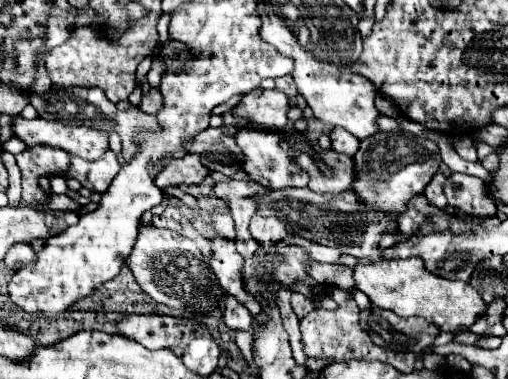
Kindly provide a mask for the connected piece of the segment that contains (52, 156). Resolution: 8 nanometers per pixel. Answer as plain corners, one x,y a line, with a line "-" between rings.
35,145
35,147
27,147
23,153
19,153
17,155
17,165
22,174
22,194
23,197
23,183
27,185
27,183
37,183
39,175
45,175
45,173
53,173
53,175
63,175
67,169
69,169
69,153
65,153
63,149
53,149
53,147
49,147
49,145

